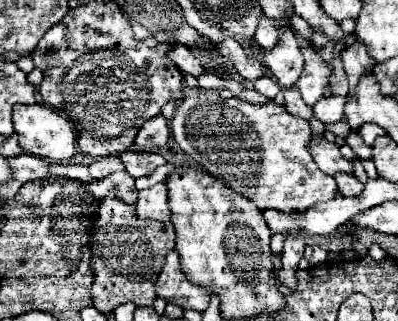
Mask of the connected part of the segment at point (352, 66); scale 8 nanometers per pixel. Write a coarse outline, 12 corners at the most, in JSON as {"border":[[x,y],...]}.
{"border":[[357,39],[343,49],[349,95],[357,83],[375,67],[367,47]]}

